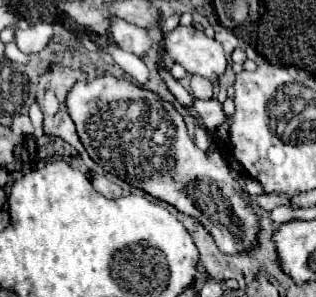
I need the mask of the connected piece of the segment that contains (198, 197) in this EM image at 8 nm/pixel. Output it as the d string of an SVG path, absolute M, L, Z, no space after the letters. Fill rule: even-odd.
M103 74L93 80L75 82L65 98L65 106L77 128L79 140L83 142L87 154L95 164L105 168L109 174L125 180L127 184L151 194L153 198L175 206L181 214L203 222L203 226L211 230L211 236L215 238L215 244L219 250L223 250L223 254L241 254L243 250L251 252L257 248L259 216L253 204L249 204L243 190L237 186L237 176L233 174L223 152L215 144L207 152L203 152L195 144L195 140L187 132L183 116L173 108L173 104L169 104L155 92L133 84L127 78Z

